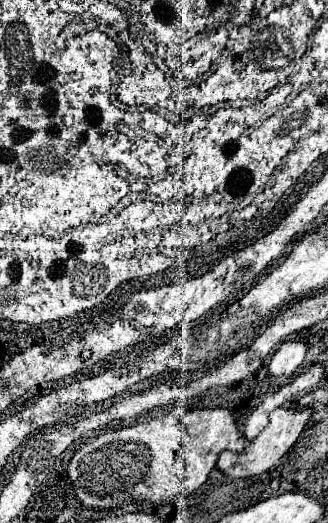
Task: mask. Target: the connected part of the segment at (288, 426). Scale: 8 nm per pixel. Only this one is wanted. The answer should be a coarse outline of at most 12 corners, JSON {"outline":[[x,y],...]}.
{"outline":[[273,410],[243,452],[221,452],[229,478],[267,472],[297,442],[311,410]]}

